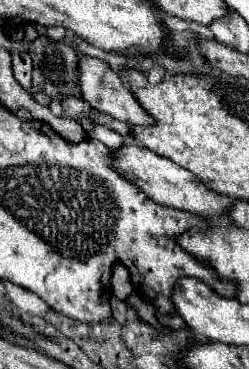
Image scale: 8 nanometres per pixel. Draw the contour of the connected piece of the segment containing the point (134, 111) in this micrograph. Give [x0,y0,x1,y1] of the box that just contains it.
[79,56,155,126]

